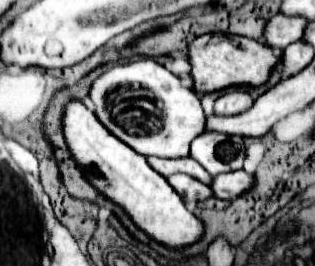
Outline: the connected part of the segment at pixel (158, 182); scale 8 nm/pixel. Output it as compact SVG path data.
M71 101L67 105L65 117L63 117L63 127L65 127L65 139L67 145L83 169L85 177L89 183L107 199L113 203L121 205L135 225L143 229L149 237L157 239L159 243L167 247L185 247L189 243L195 243L203 235L203 223L187 211L185 203L181 197L173 191L173 187L167 183L165 177L155 173L147 159L135 153L129 145L121 143L115 135L111 135L101 121L97 121L95 113L87 109L81 101Z

